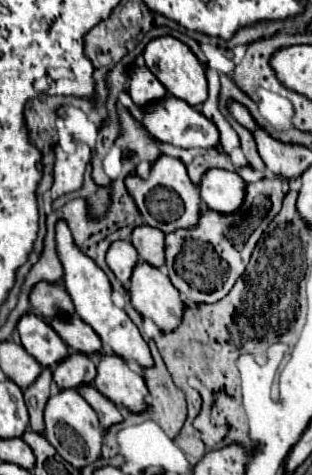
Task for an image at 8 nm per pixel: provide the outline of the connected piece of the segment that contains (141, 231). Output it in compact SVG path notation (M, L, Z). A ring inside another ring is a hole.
M139 226L133 230L131 244L137 248L143 262L161 268L165 264L165 234L151 226Z

